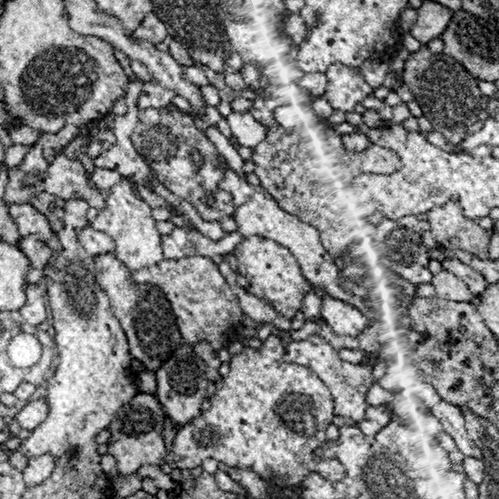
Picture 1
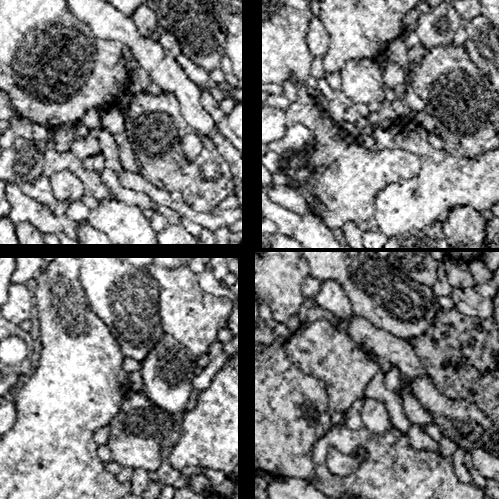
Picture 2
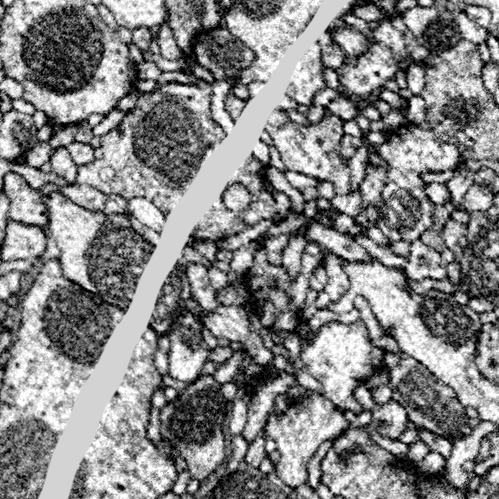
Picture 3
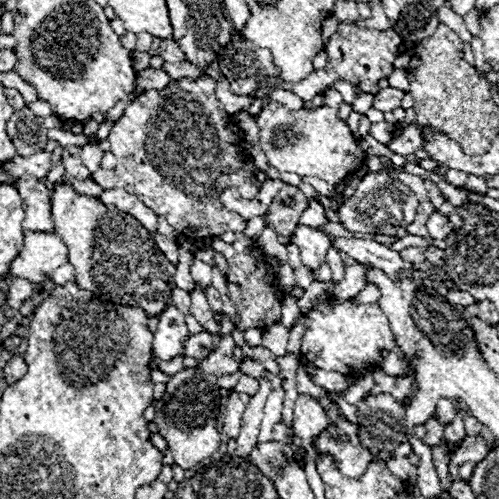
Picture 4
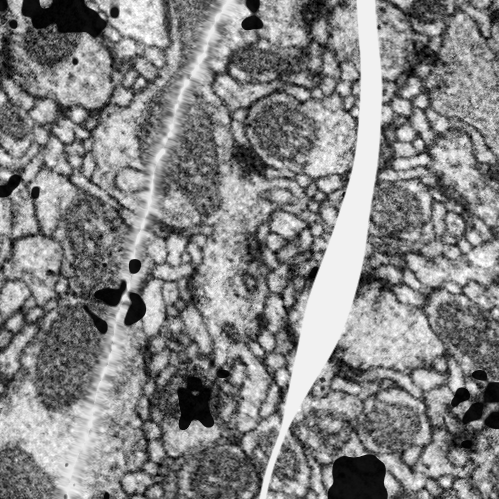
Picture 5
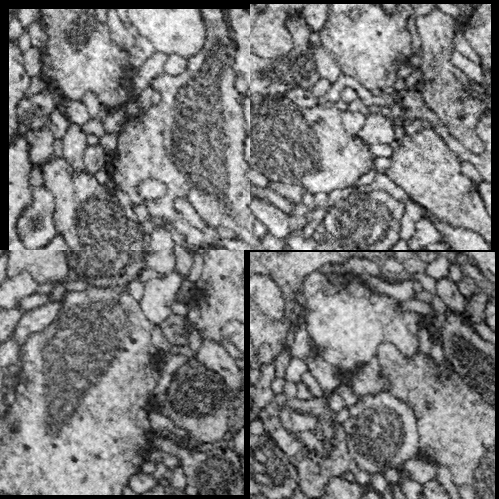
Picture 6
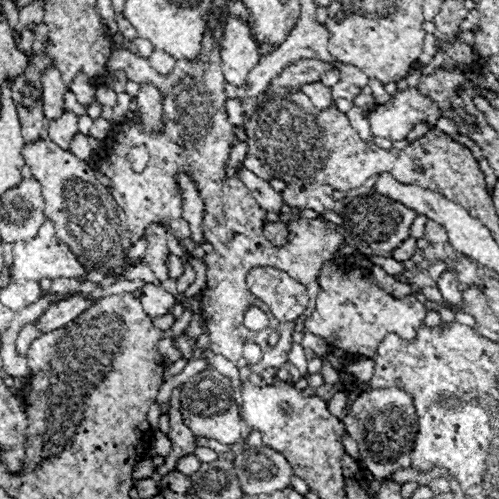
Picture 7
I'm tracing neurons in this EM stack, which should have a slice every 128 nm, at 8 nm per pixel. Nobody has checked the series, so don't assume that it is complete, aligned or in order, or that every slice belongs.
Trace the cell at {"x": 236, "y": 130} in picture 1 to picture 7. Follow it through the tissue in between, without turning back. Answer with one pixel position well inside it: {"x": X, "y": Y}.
{"x": 294, "y": 142}

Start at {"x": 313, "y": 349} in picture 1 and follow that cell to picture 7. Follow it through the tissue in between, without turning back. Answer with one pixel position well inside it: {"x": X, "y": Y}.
{"x": 354, "y": 315}

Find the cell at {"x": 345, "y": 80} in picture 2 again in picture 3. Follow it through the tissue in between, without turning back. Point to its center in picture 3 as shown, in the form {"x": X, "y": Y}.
{"x": 362, "y": 77}

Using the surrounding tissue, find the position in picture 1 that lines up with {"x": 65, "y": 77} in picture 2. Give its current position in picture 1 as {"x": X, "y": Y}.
{"x": 76, "y": 90}

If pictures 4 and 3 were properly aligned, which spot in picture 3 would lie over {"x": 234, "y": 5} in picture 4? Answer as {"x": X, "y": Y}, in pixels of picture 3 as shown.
{"x": 228, "y": 1}

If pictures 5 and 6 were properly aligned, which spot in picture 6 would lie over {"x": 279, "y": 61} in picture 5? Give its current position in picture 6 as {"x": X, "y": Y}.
{"x": 273, "y": 70}

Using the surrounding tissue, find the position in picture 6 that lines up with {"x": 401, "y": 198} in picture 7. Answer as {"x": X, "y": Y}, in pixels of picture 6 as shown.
{"x": 392, "y": 201}

